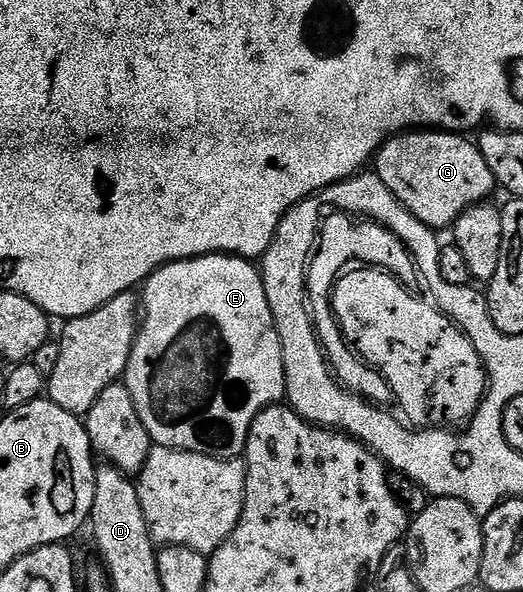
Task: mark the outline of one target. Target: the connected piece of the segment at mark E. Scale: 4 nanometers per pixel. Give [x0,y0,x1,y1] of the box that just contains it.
[123,253,288,461]

